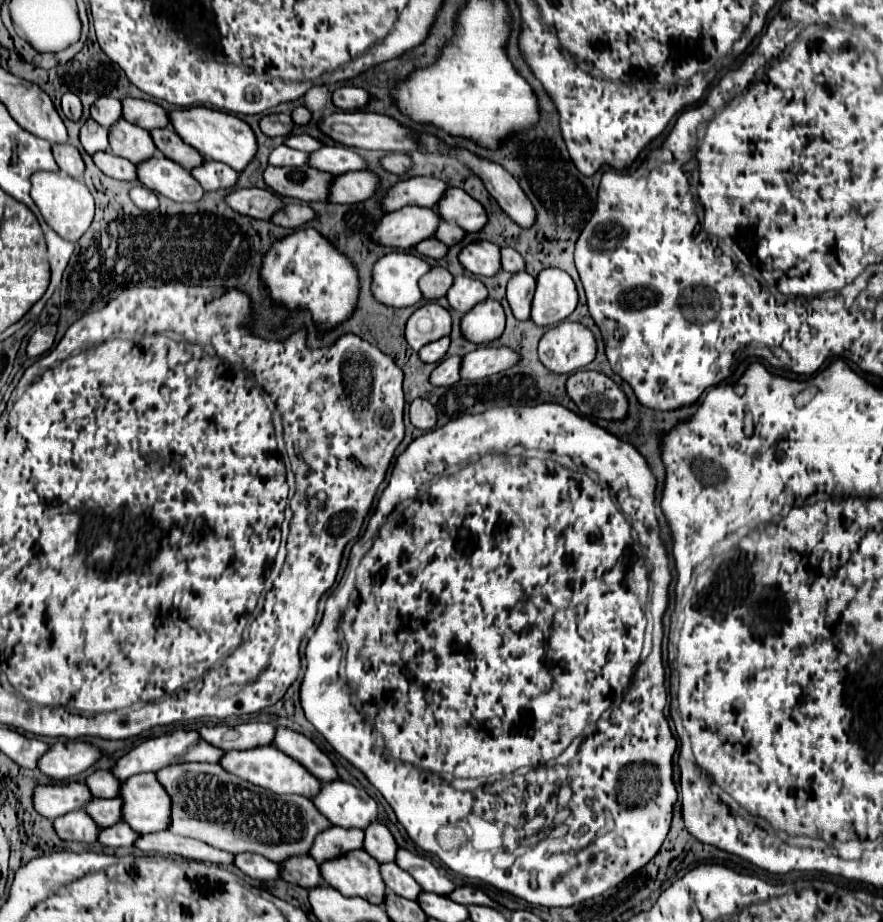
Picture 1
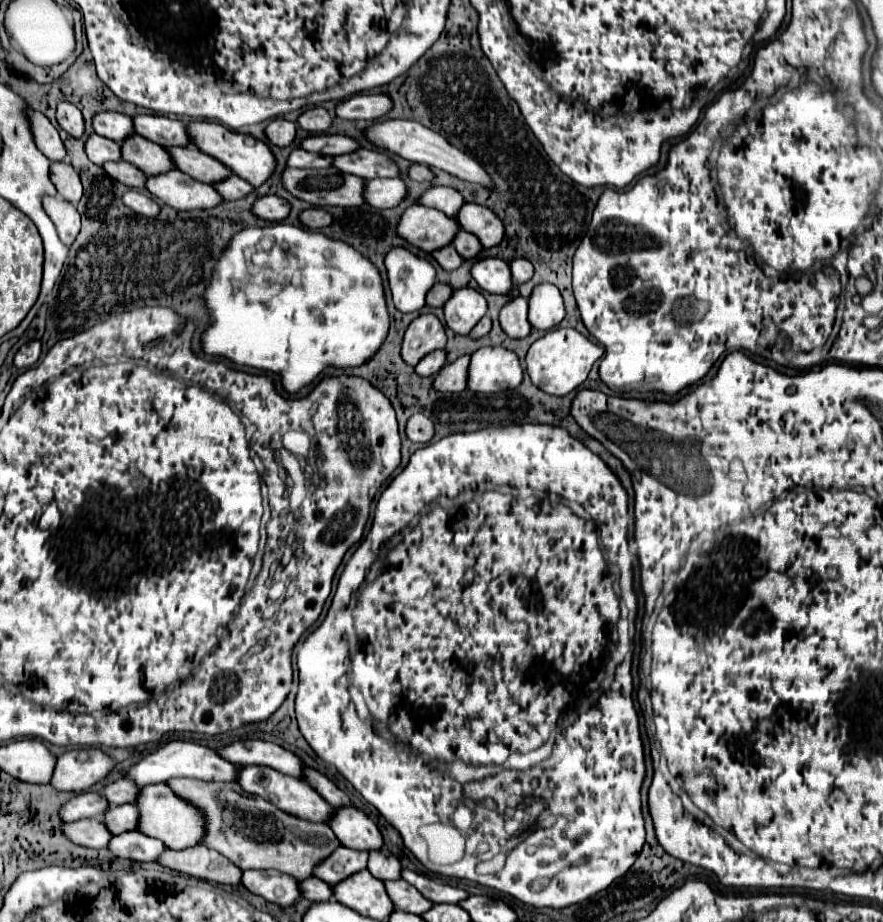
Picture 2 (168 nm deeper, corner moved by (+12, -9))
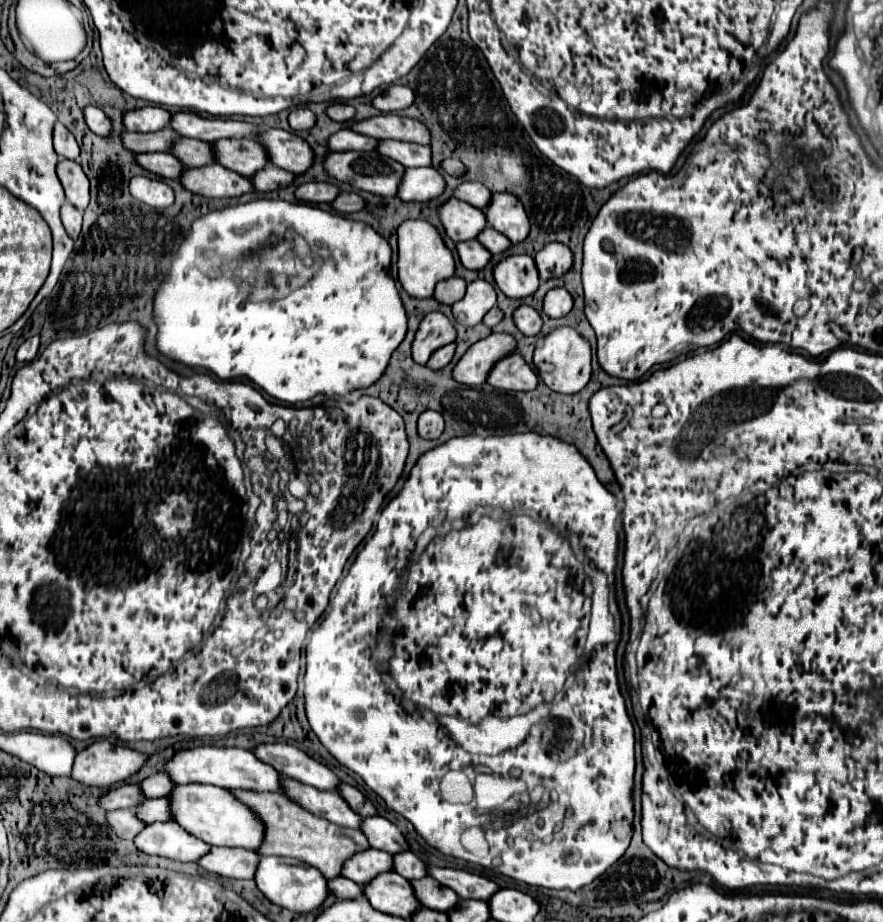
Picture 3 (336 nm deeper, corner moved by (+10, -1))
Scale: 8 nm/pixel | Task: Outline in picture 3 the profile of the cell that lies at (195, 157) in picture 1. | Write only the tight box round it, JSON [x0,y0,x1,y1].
[214,139,270,177]

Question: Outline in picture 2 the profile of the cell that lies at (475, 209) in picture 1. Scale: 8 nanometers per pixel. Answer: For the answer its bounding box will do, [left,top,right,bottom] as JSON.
[456,203,504,247]

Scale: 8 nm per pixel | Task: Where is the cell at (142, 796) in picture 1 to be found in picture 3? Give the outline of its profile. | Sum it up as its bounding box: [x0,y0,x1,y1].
[172,785,266,851]

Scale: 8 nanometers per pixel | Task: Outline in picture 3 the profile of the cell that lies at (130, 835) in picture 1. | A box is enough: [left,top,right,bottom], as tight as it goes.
[134,821,210,863]

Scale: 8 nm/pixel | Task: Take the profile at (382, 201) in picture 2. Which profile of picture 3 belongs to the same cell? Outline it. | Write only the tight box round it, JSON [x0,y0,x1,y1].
[398,167,446,201]

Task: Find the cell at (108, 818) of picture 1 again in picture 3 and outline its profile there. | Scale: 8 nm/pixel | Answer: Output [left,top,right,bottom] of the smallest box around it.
[138,797,172,823]

